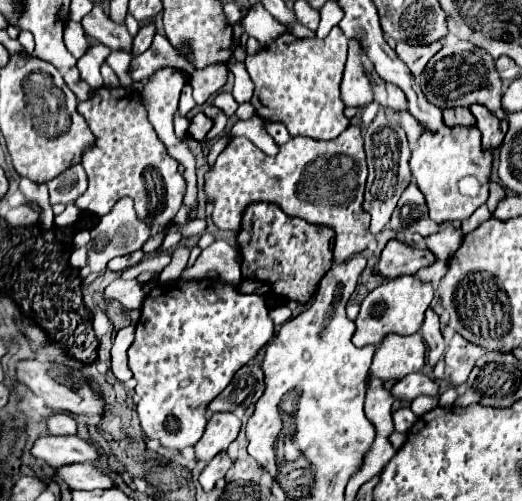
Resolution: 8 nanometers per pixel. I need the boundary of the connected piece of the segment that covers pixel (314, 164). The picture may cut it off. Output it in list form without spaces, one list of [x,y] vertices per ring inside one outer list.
[[[349,126],[337,140],[309,140],[307,136],[291,138],[285,142],[277,156],[267,156],[249,138],[231,138],[227,148],[217,156],[215,166],[205,176],[205,194],[215,202],[213,222],[221,230],[239,230],[243,208],[251,202],[271,202],[277,204],[285,214],[311,220],[319,226],[329,226],[335,230],[335,262],[345,262],[361,254],[373,234],[369,232],[369,214],[363,210],[363,190],[367,178],[367,164],[363,152],[363,136],[359,126]]]

